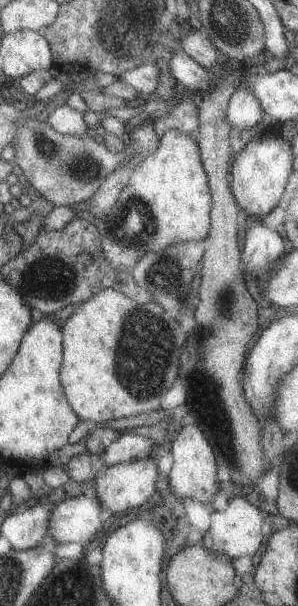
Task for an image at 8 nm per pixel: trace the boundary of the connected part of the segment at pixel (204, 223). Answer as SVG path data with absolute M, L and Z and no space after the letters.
M169 129L158 138L155 150L133 169L109 211L102 217L94 217L87 211L79 211L76 216L88 220L96 228L102 257L114 267L131 272L133 265L146 252L156 253L178 242L203 240L210 224L209 212L210 194L198 146L191 142L189 135Z

